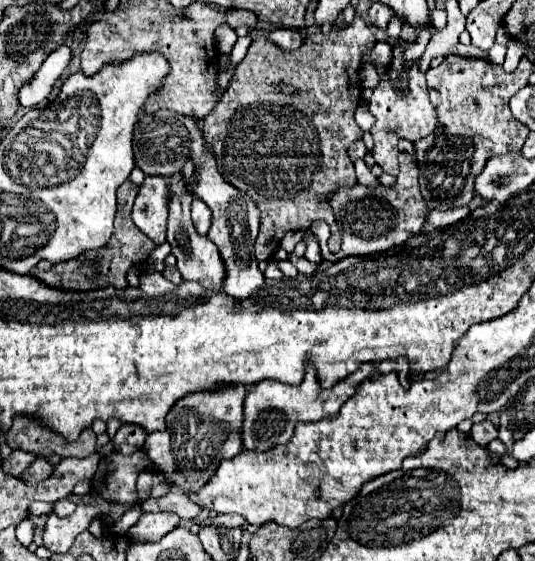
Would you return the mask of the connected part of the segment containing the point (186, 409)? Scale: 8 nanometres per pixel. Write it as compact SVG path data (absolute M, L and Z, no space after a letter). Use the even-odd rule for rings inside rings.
M226 388L206 394L190 394L182 398L182 402L176 402L174 410L170 410L166 418L166 430L150 434L144 444L144 450L154 462L156 472L178 488L194 488L194 492L198 492L202 486L206 486L224 458L234 458L242 452L240 424L244 396L246 388Z

